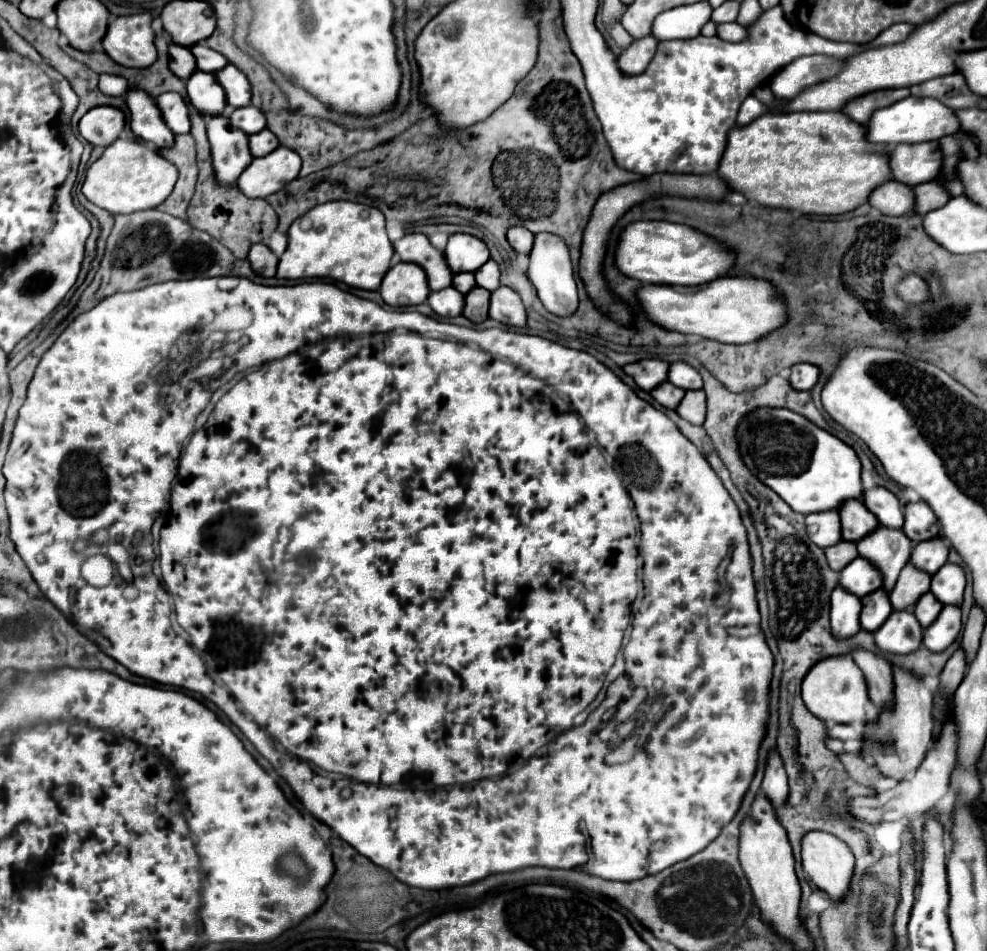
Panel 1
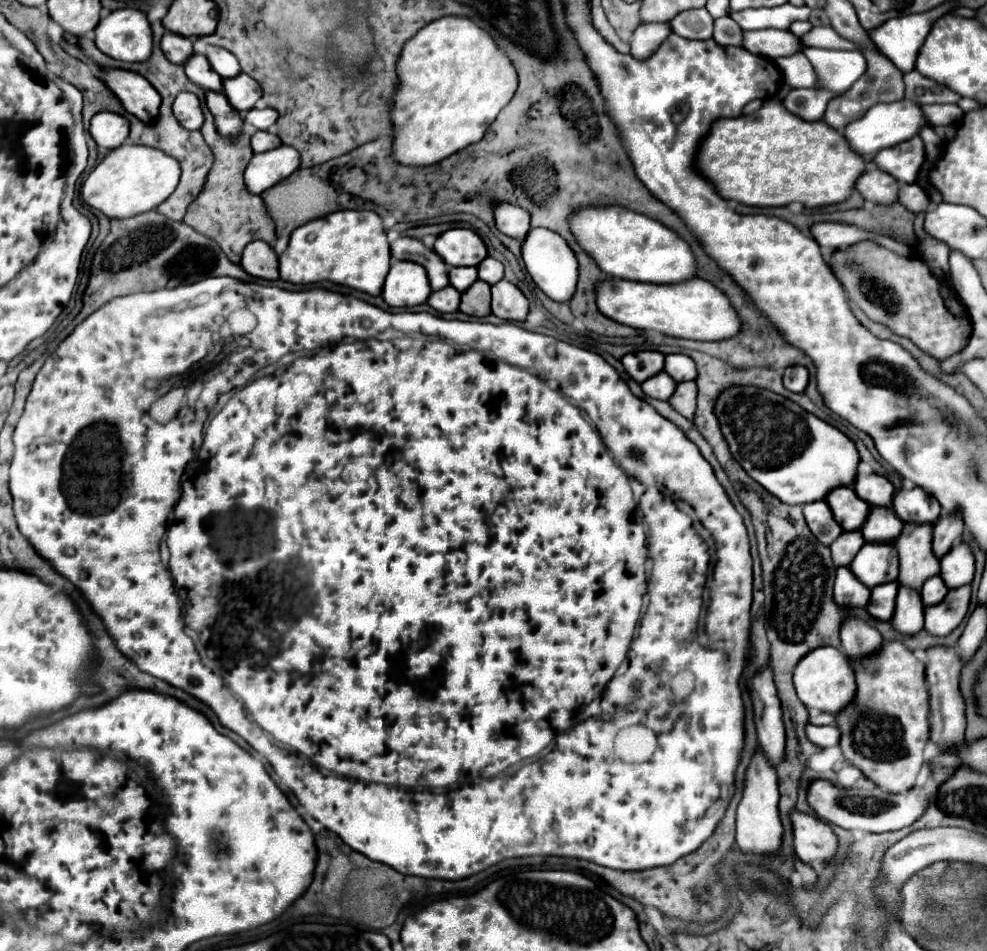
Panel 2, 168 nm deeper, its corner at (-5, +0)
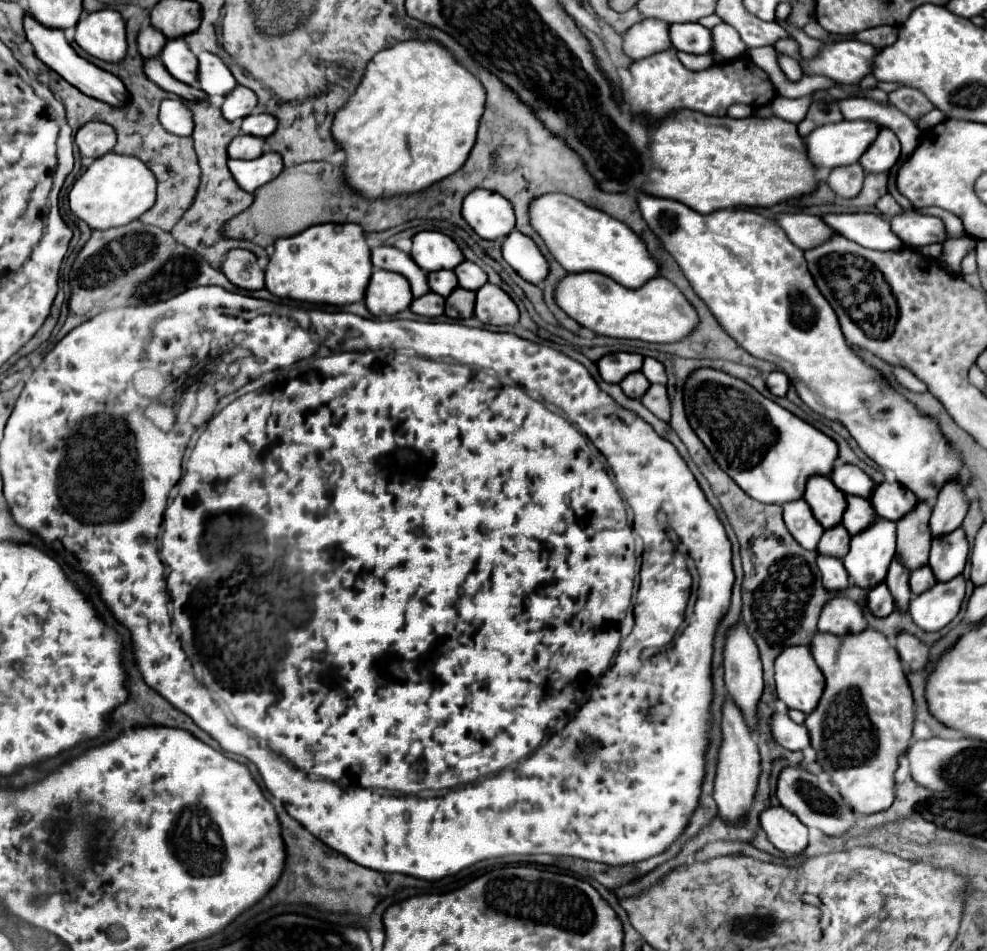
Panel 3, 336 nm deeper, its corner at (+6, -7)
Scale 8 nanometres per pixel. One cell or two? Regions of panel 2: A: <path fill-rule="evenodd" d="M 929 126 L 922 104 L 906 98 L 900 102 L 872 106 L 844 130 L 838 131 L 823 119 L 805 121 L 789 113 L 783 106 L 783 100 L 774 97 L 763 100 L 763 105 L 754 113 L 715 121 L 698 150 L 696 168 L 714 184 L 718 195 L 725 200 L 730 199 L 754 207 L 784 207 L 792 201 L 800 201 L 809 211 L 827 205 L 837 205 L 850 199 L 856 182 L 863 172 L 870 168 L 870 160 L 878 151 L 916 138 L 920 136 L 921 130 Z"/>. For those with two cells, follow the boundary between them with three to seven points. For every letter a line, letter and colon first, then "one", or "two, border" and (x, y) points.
A: two, border (841, 131), (848, 144), (857, 153), (866, 155), (870, 159)

